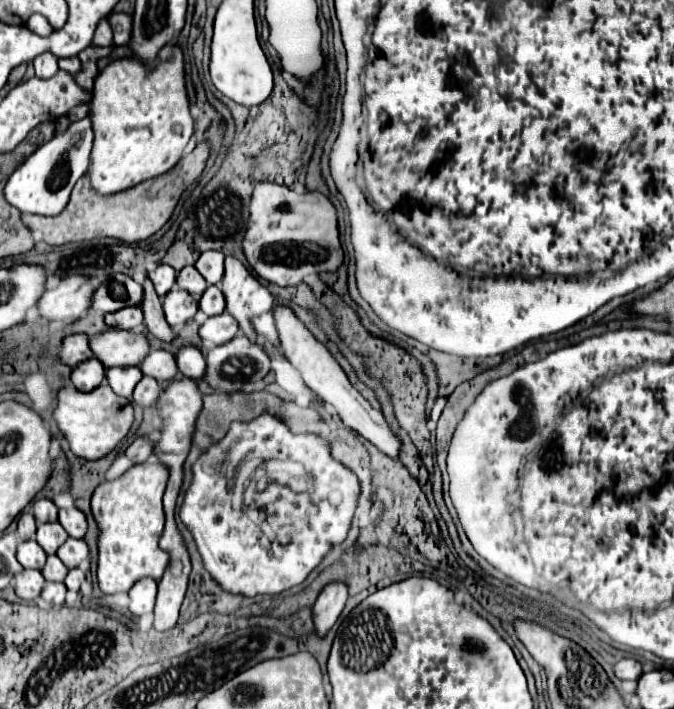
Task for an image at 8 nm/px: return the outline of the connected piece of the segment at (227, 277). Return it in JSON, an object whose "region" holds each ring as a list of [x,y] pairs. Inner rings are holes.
{"region":[[[226,257],[222,293],[226,297],[226,311],[238,321],[240,331],[248,339],[254,339],[256,333],[252,321],[274,307],[270,291],[260,285],[238,259]]]}

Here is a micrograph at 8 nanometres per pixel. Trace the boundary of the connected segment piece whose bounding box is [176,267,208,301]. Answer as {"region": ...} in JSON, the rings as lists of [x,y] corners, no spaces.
{"region":[[[184,267],[180,273],[178,273],[178,279],[176,279],[178,287],[188,291],[190,295],[194,295],[194,299],[198,301],[204,293],[204,289],[208,287],[208,283],[204,281],[204,277],[198,273],[196,267]]]}

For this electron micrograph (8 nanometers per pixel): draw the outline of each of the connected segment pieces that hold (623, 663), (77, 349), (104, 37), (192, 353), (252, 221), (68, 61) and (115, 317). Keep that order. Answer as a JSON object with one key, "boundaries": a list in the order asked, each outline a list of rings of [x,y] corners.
{"boundaries":[[[[620,659],[614,665],[614,673],[622,681],[636,681],[642,675],[642,665],[634,659]]],[[[70,335],[64,337],[58,353],[58,361],[68,367],[76,367],[80,361],[90,359],[92,353],[88,351],[88,337],[86,335]]],[[[106,17],[100,19],[98,27],[96,27],[96,33],[94,33],[94,39],[92,39],[92,47],[106,47],[112,43],[112,27],[108,23]]],[[[194,345],[180,347],[176,353],[176,363],[178,363],[178,369],[190,379],[200,379],[204,375],[204,357],[200,349]]],[[[260,181],[252,191],[242,253],[262,279],[282,287],[298,285],[314,271],[336,271],[344,259],[338,239],[336,209],[330,199],[318,191],[296,193],[284,185]]],[[[78,57],[60,58],[58,60],[58,66],[60,69],[68,71],[72,74],[77,73],[82,68],[81,61],[78,61]]],[[[126,307],[116,313],[110,313],[106,317],[108,327],[118,327],[118,329],[134,329],[142,325],[142,311],[140,307]]]]}

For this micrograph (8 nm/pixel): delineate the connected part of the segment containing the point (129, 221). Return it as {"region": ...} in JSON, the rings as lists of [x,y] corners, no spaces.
{"region":[[[198,143],[190,155],[180,159],[180,163],[172,171],[168,171],[168,175],[160,175],[156,179],[150,179],[148,183],[140,183],[132,191],[122,191],[120,195],[106,195],[106,197],[96,195],[96,191],[92,191],[88,183],[88,175],[84,175],[82,179],[78,179],[76,187],[72,189],[70,201],[60,215],[38,217],[38,215],[24,213],[22,221],[32,233],[42,233],[48,245],[86,241],[94,237],[114,237],[126,243],[148,239],[170,219],[184,189],[200,177],[208,153],[210,153],[208,143]]]}

